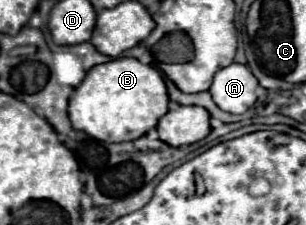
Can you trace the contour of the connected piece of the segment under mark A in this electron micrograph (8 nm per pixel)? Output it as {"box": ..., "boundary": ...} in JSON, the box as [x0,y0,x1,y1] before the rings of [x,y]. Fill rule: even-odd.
{"box":[209,62,259,114],"boundary":[[[233,62],[215,74],[209,92],[221,110],[229,114],[243,114],[255,104],[257,88],[259,82],[251,70],[243,64]]]}

